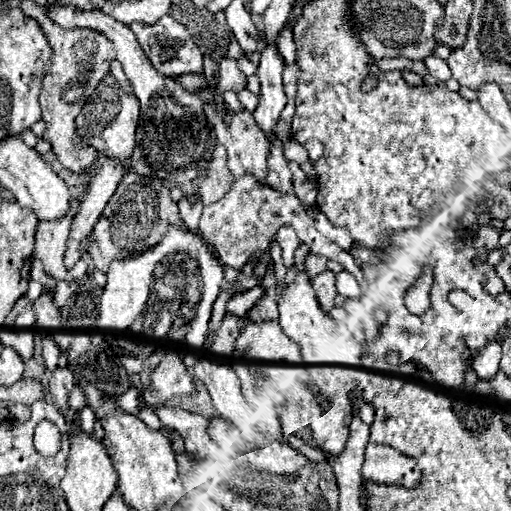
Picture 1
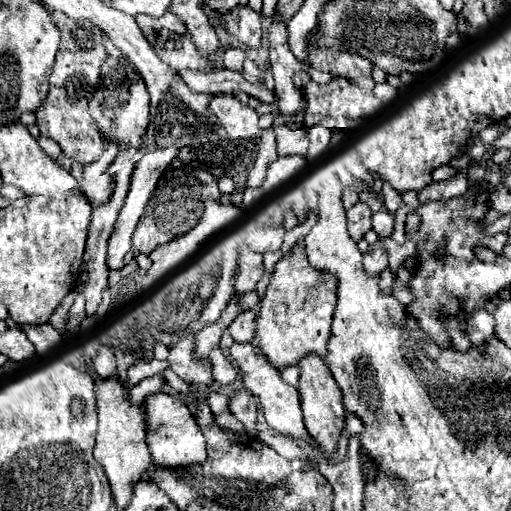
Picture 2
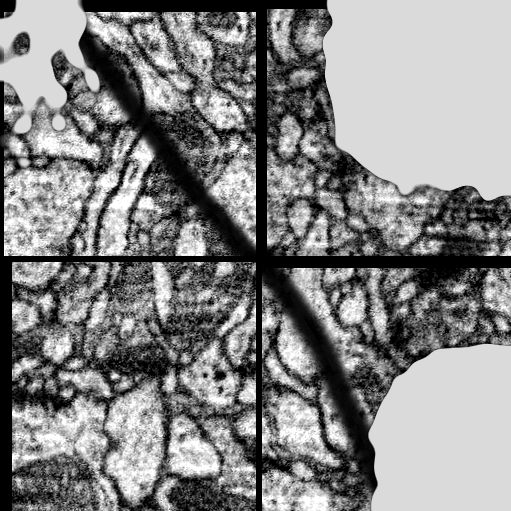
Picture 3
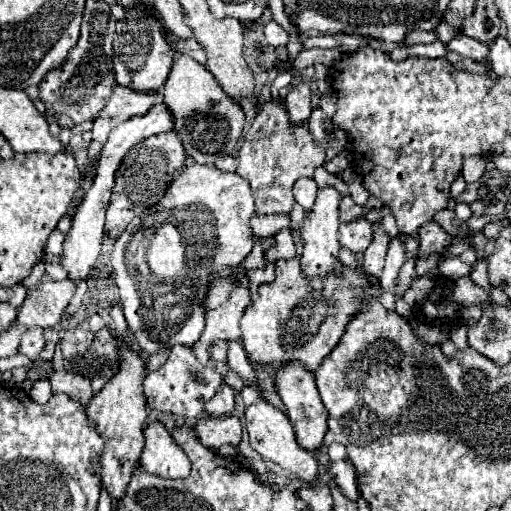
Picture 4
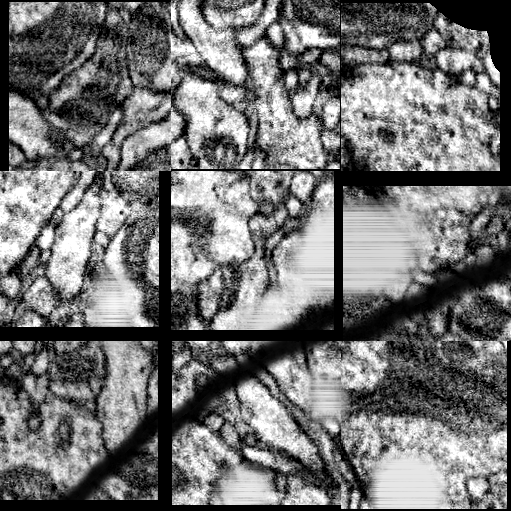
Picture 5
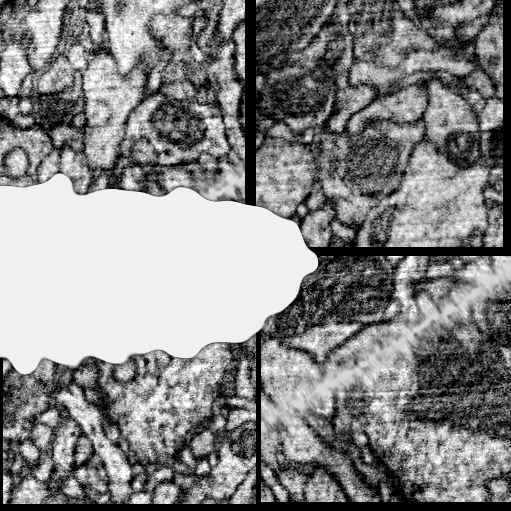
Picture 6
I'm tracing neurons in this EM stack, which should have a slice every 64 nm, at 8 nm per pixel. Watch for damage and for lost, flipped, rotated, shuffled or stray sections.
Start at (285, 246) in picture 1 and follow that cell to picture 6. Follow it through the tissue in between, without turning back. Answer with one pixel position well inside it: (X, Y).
(42, 436)

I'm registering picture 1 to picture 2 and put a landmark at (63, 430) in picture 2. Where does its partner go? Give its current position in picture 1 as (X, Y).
(30, 457)

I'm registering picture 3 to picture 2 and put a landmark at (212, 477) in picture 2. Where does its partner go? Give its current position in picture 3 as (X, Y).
(226, 496)

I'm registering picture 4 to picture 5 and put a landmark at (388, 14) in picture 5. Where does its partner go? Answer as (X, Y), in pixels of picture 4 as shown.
(395, 3)

